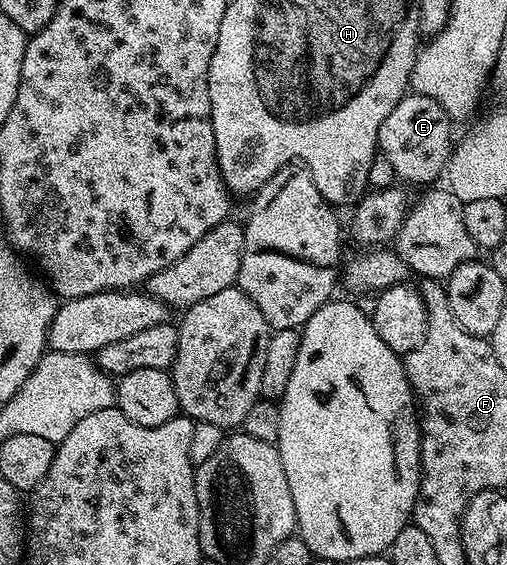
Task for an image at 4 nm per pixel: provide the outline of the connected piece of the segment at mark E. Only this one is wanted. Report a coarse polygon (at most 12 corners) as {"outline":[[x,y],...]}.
{"outline":[[407,94],[378,152],[399,181],[428,186],[452,157],[444,106]]}

